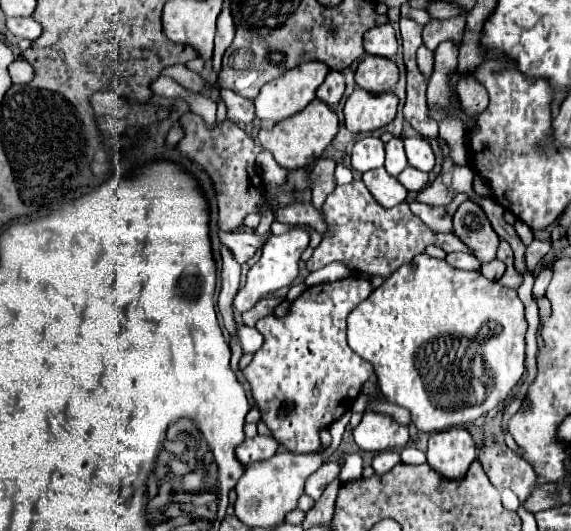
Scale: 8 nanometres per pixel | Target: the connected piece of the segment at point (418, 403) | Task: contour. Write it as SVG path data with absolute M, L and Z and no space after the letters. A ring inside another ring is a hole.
M425 253L399 267L347 317L349 347L373 365L385 399L409 409L413 415L413 425L419 431L441 431L455 425L465 425L505 403L509 391L517 385L525 371L525 333L527 321L517 291L485 279L481 271L463 271L451 267L445 259L433 259ZM471 347L475 355L481 357L483 371L481 375L467 377L461 371L461 361Z

